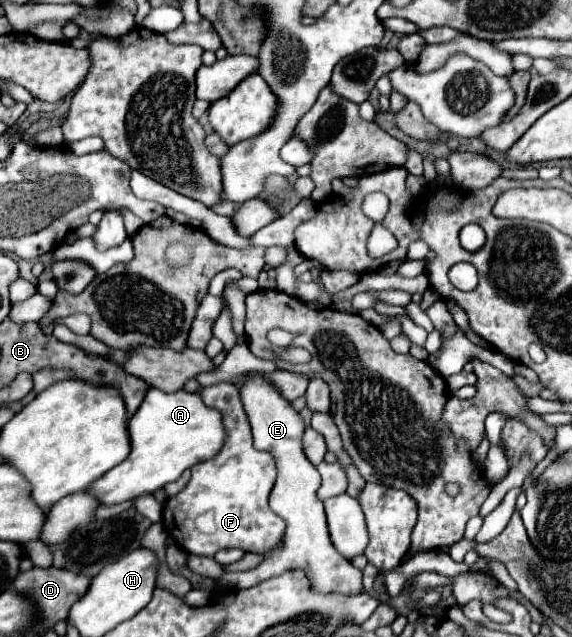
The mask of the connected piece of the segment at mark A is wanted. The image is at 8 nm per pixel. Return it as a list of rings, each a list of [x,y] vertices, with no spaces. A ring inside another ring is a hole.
[[[155,388],[147,390],[137,414],[129,418],[127,434],[131,438],[131,454],[87,488],[101,506],[115,506],[163,488],[177,480],[183,470],[215,456],[225,440],[221,414],[207,408],[199,394],[185,390],[167,394]]]

